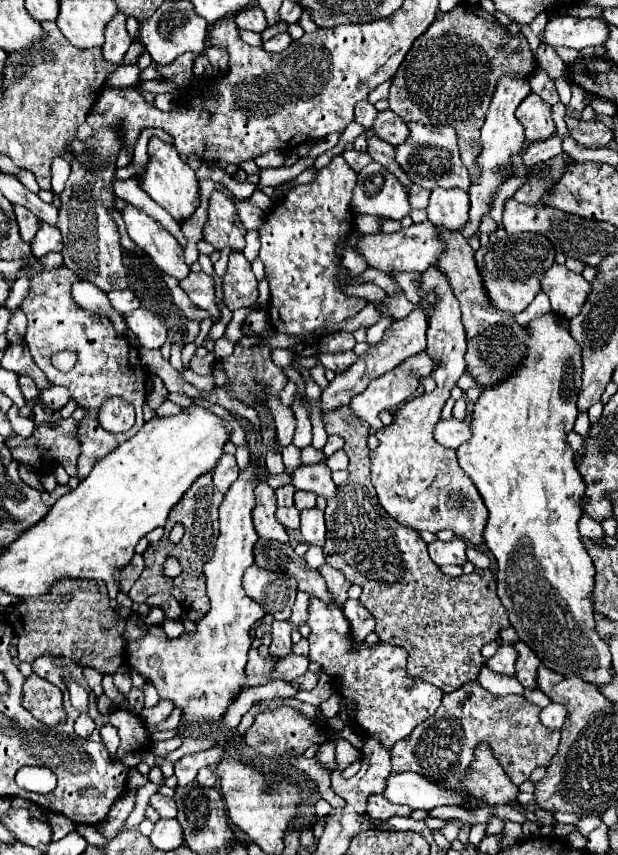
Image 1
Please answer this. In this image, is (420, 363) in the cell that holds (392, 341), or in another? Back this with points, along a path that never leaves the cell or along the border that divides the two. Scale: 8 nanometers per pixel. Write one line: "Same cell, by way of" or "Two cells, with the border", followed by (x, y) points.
Two cells, with the border (348, 407), (354, 397), (363, 393), (372, 381), (394, 370), (407, 358), (411, 358), (411, 356), (426, 349)

